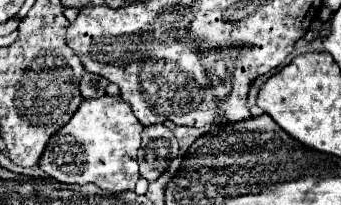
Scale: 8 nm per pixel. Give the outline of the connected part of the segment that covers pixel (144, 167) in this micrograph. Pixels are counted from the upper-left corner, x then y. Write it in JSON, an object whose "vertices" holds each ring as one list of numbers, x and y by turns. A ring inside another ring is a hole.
{"vertices":[[149,125,143,129,143,145,139,151,139,173,147,181,155,181,171,165,179,153,179,145,171,129,165,125]]}

